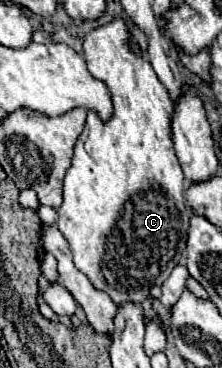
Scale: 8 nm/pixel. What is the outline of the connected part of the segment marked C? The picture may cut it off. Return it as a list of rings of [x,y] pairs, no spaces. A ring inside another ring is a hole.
[[[112,20],[106,26],[100,26],[92,32],[86,34],[84,38],[84,58],[88,62],[88,70],[94,78],[106,82],[106,86],[112,92],[112,100],[114,100],[114,116],[108,122],[102,122],[94,112],[88,114],[84,132],[80,134],[76,146],[74,146],[74,158],[72,158],[72,166],[64,178],[64,202],[58,208],[58,230],[64,234],[64,238],[70,244],[70,250],[74,254],[74,264],[78,270],[82,270],[90,282],[94,284],[94,288],[106,292],[112,302],[116,306],[124,306],[124,304],[142,304],[148,296],[150,296],[150,288],[152,286],[162,286],[162,282],[170,276],[172,268],[180,262],[182,252],[186,250],[186,238],[188,238],[188,220],[190,220],[190,212],[186,212],[186,202],[184,202],[184,172],[180,168],[180,162],[174,154],[174,142],[170,138],[170,114],[174,114],[174,102],[170,100],[166,88],[162,86],[162,82],[158,80],[158,76],[154,74],[152,66],[148,60],[144,60],[138,52],[134,54],[130,50],[130,32],[124,24],[124,20]]]

